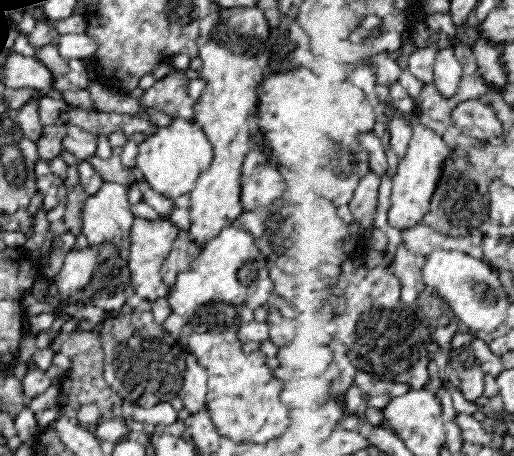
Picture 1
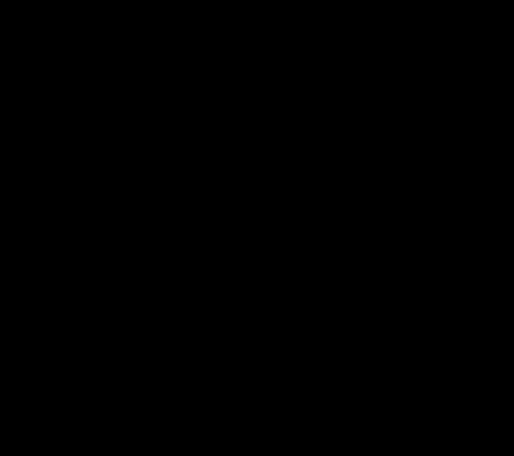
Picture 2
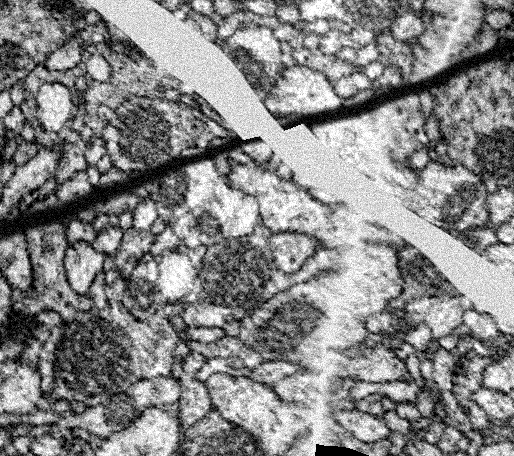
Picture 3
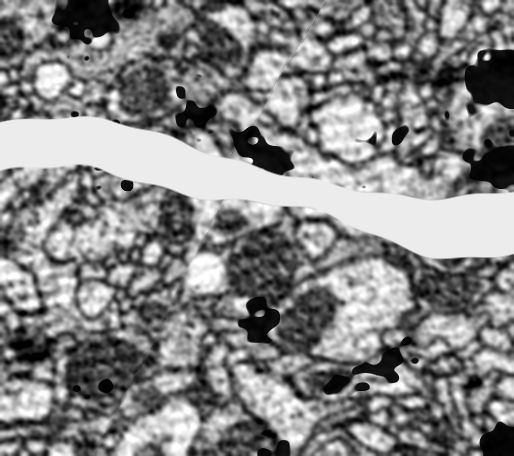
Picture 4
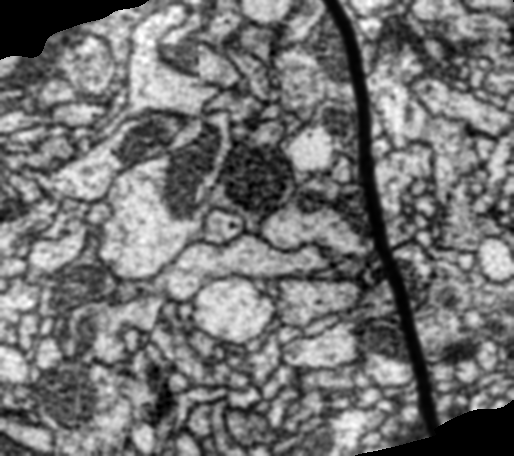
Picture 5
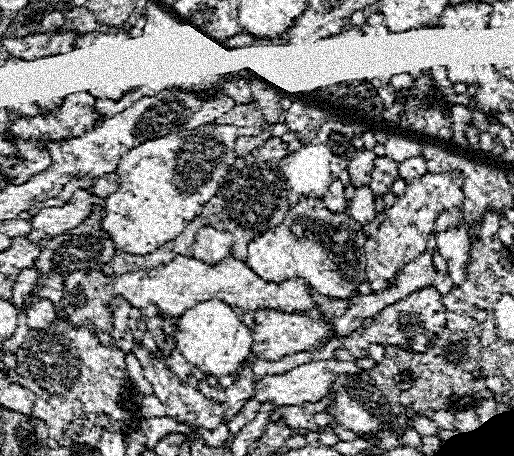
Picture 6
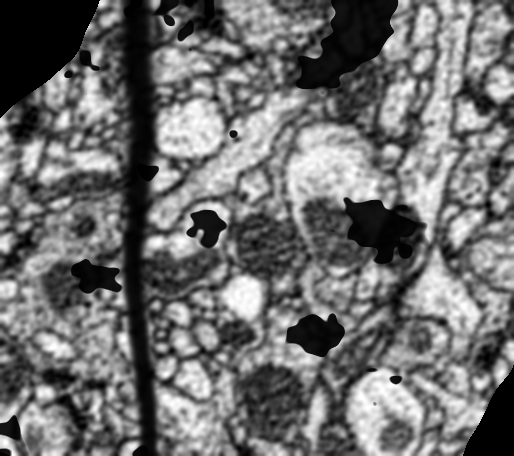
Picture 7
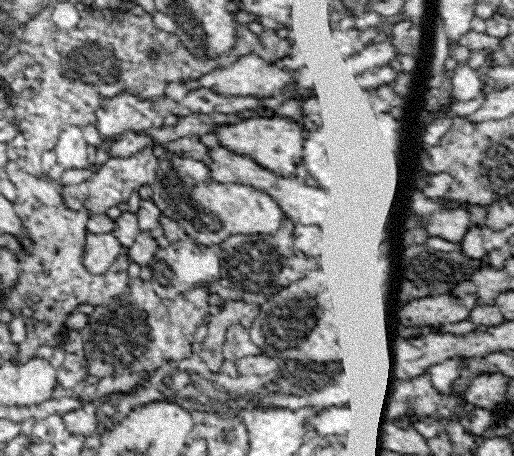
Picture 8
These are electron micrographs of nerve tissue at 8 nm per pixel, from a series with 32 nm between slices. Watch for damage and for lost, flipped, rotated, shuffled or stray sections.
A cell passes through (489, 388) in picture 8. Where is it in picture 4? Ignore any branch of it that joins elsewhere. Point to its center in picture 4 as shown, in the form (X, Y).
(509, 415)

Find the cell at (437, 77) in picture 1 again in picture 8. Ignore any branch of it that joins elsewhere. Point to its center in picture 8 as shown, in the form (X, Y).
(339, 421)

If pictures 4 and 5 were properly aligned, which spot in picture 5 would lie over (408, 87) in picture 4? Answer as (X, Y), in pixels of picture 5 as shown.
(195, 375)

